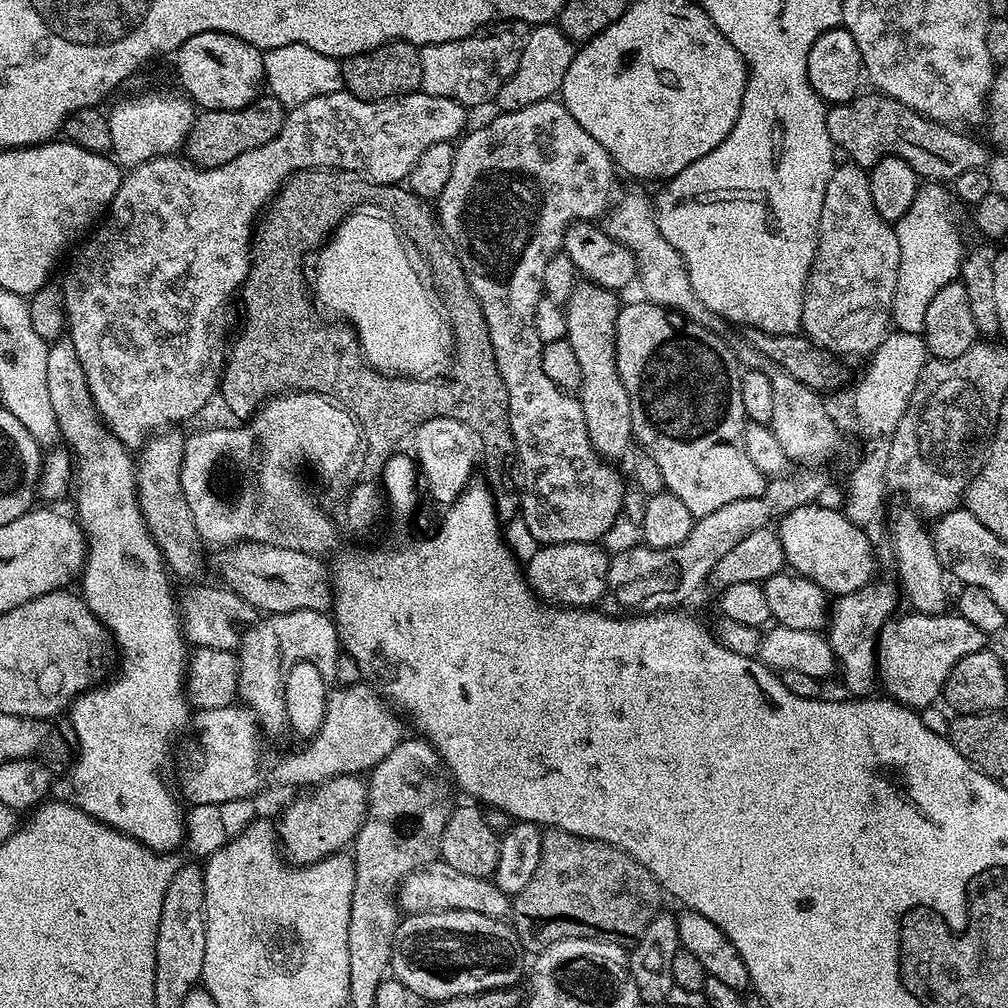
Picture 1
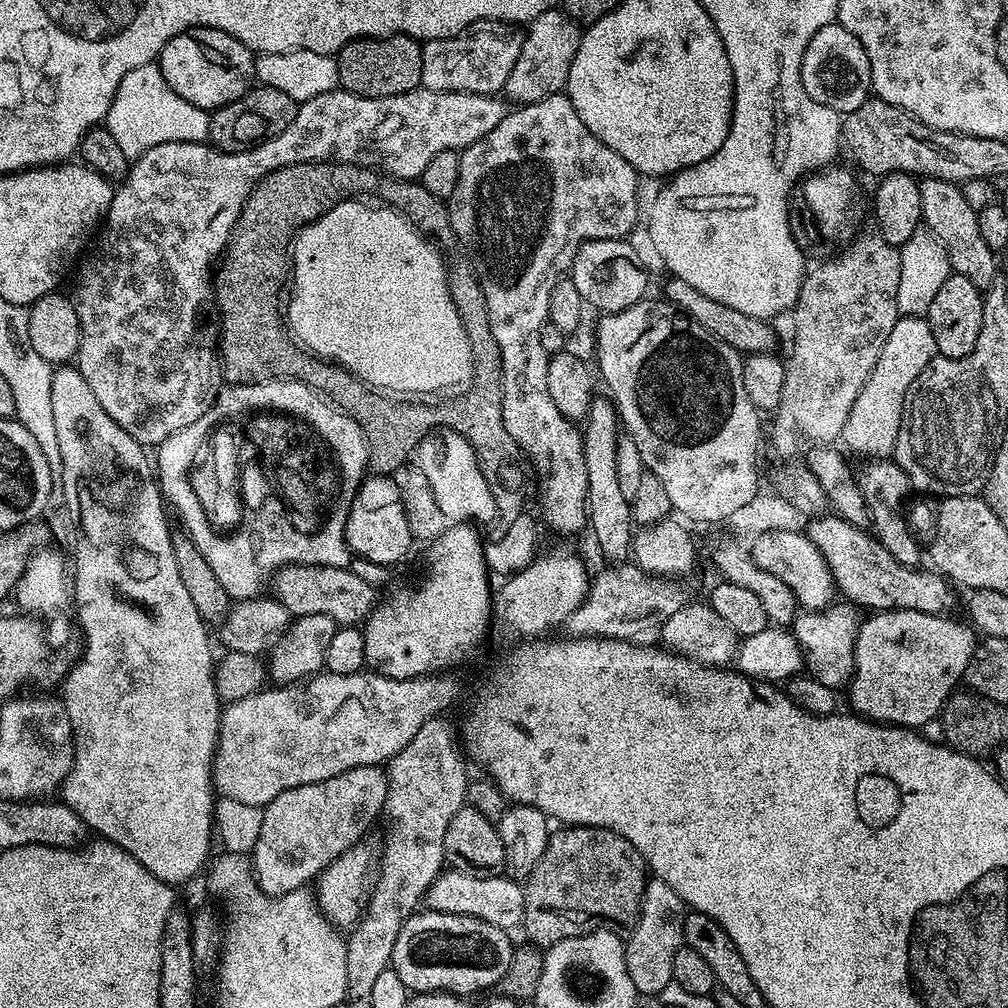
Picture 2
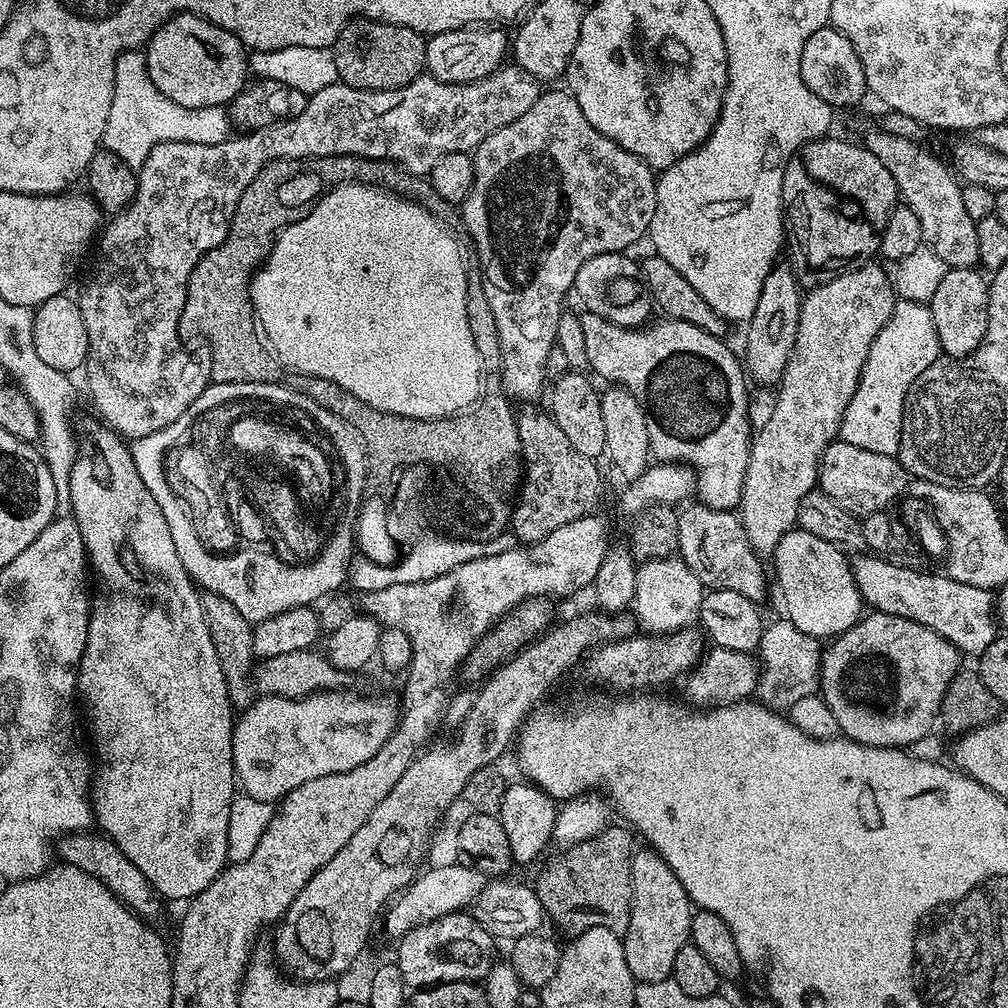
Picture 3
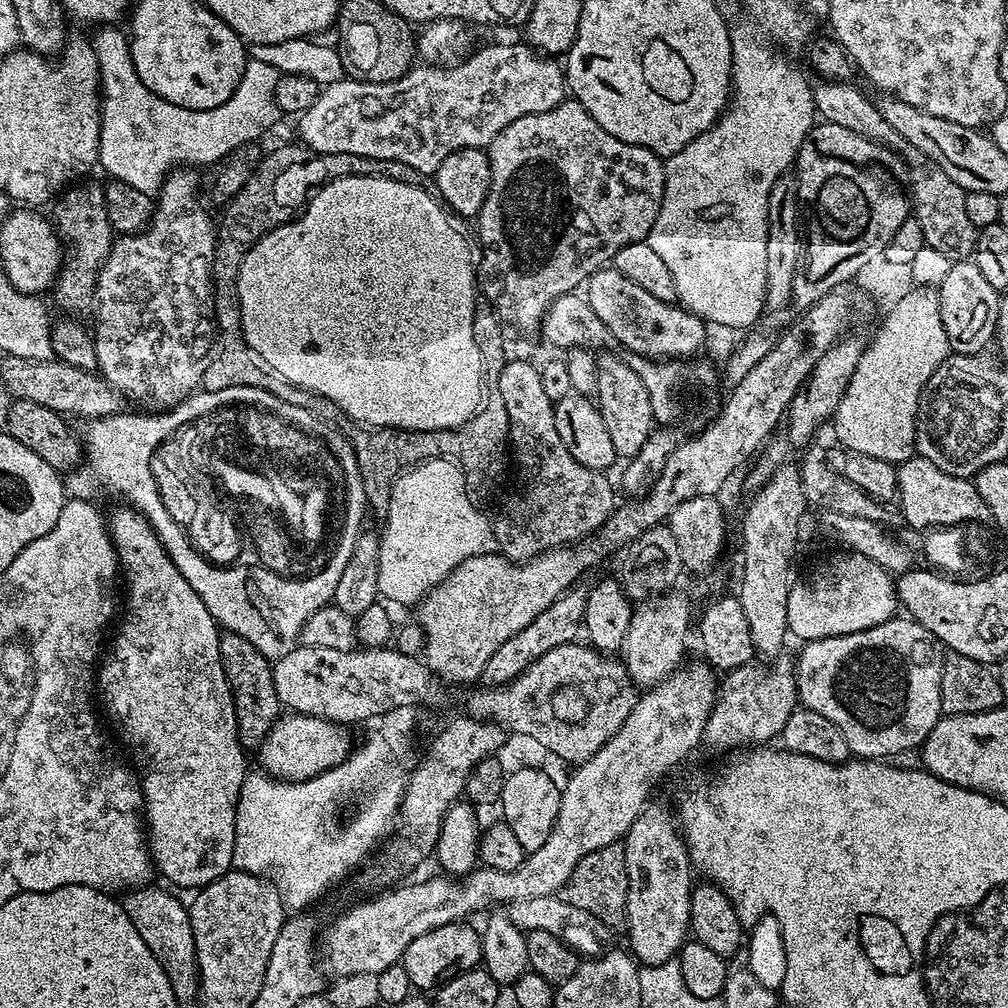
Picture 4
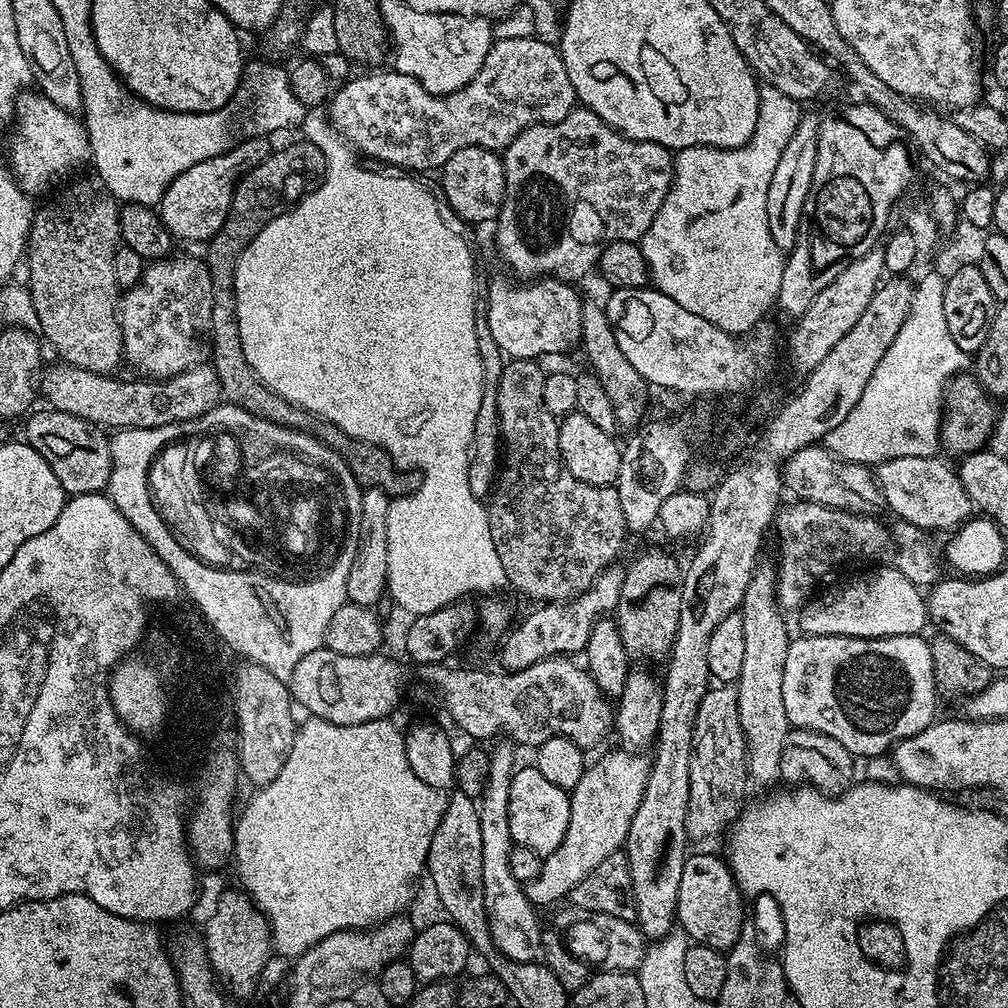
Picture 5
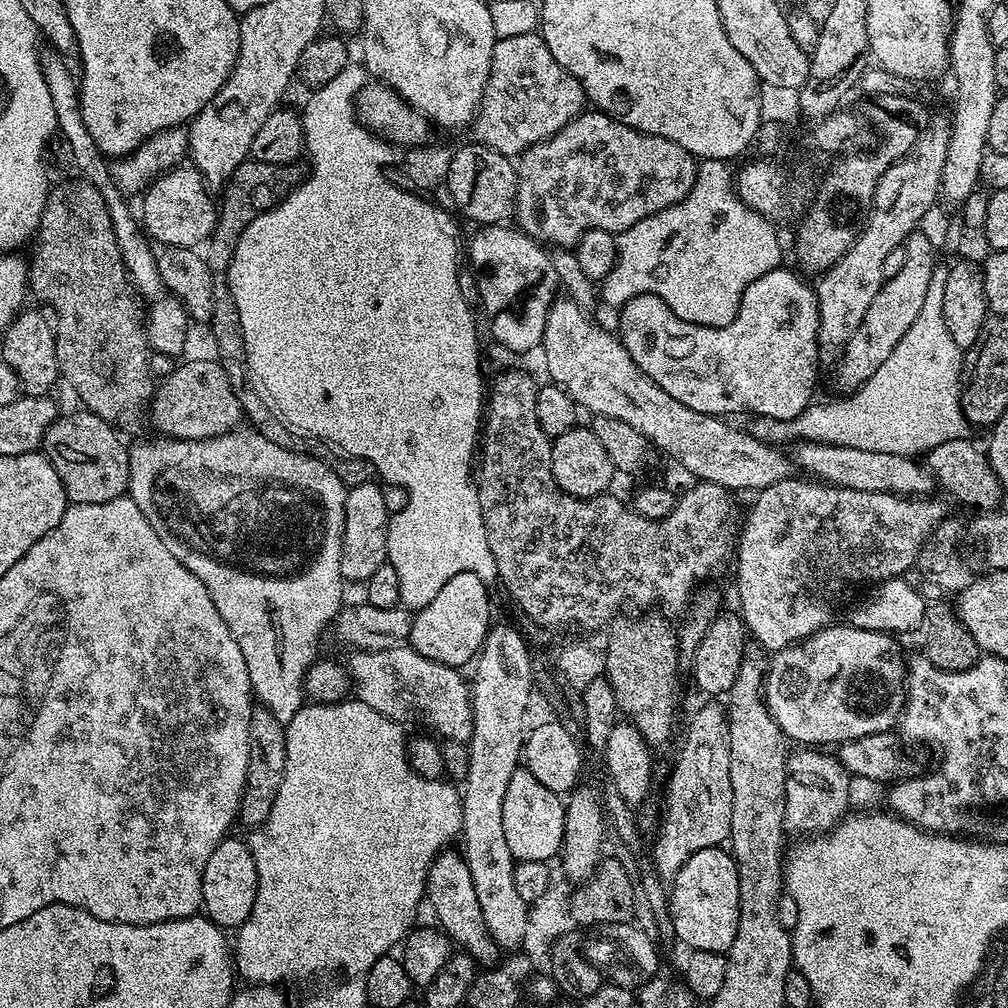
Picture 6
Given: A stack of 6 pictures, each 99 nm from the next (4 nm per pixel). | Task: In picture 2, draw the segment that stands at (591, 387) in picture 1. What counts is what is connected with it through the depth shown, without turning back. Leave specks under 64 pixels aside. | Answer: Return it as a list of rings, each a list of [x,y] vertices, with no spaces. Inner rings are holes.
[[[597,395],[582,428],[586,478],[588,479],[588,524],[600,552],[607,563],[619,566],[629,559],[634,535],[634,521],[630,501],[622,496],[618,482],[618,444],[622,437],[620,413],[607,395]]]

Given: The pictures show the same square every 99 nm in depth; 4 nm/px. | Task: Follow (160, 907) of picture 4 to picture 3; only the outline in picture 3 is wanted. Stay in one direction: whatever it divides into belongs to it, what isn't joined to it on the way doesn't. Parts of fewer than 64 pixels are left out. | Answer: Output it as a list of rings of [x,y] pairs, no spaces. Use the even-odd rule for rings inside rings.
[[[76,830],[71,834],[59,837],[60,852],[64,855],[61,856],[63,863],[73,864],[78,870],[98,878],[138,916],[149,918],[148,916],[154,915],[159,910],[160,904],[162,905],[162,900],[152,889],[152,883],[144,877],[142,870],[138,870],[138,866],[134,866],[134,862],[130,862],[130,858],[126,858],[126,854],[122,854],[122,850],[118,850],[118,846],[113,840],[103,834],[97,834],[95,831],[93,831],[94,833],[84,831]]]

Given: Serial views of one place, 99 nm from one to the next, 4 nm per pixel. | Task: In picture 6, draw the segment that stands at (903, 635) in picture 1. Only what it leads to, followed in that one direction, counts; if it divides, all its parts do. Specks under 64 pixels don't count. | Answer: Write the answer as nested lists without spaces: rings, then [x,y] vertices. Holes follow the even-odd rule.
[[[836,622],[775,653],[764,678],[764,701],[789,741],[796,743],[797,740],[800,746],[839,746],[854,738],[866,738],[866,734],[893,731],[904,713],[906,699],[906,656],[900,653],[896,640],[899,639],[887,632],[862,630],[848,622]]]

